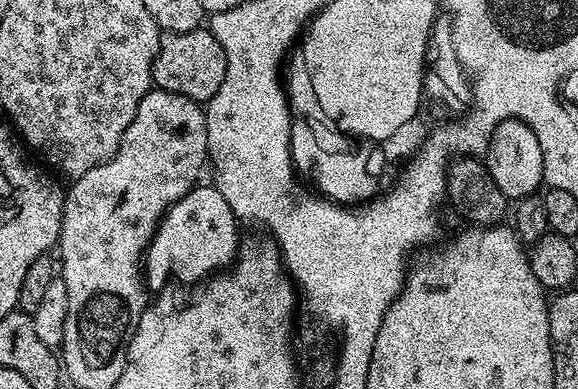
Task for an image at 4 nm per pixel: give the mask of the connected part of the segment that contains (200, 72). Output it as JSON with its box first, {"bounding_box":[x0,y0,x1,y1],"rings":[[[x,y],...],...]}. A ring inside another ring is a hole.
{"bounding_box":[152,26,226,105],"rings":[[[198,26],[190,33],[164,33],[160,36],[160,48],[152,63],[152,82],[159,90],[178,93],[204,105],[214,93],[218,93],[226,77],[226,65],[226,53],[211,30]]]}

